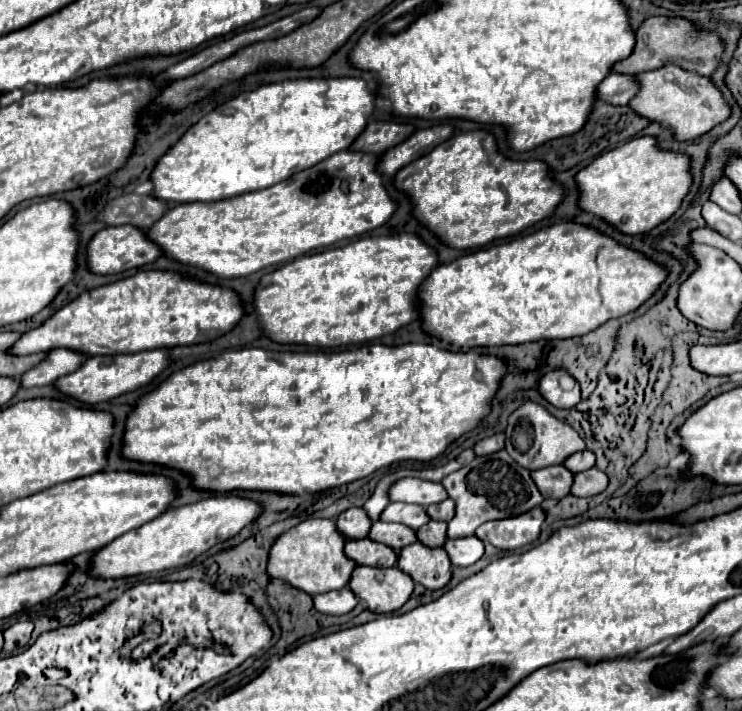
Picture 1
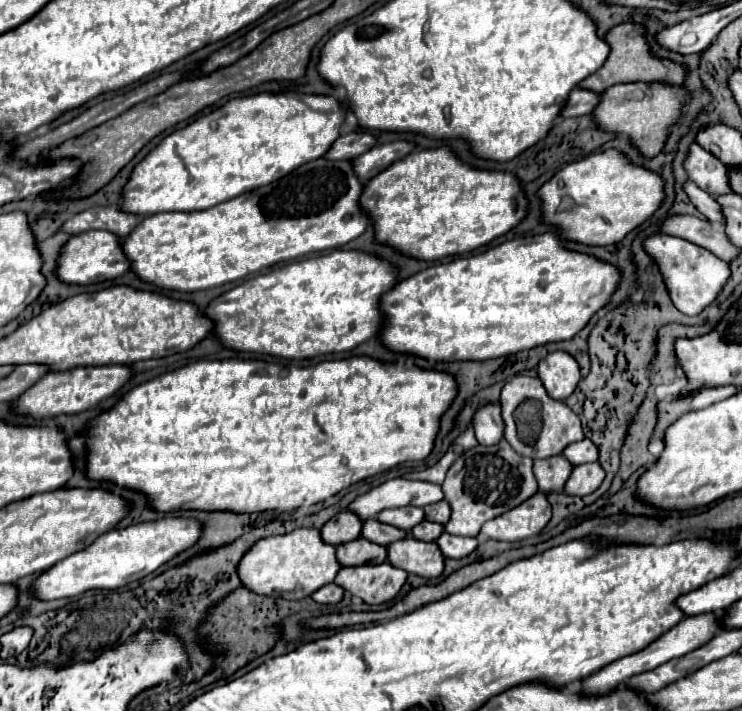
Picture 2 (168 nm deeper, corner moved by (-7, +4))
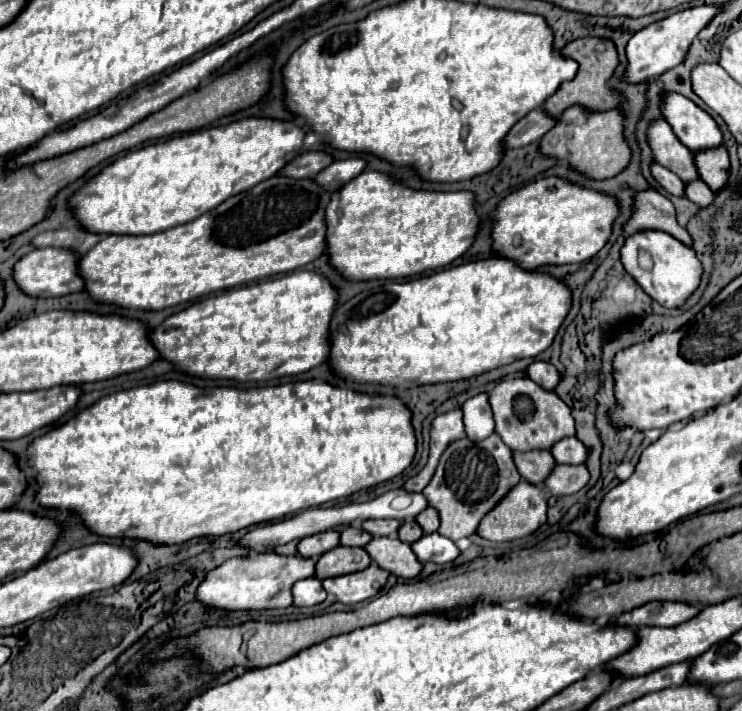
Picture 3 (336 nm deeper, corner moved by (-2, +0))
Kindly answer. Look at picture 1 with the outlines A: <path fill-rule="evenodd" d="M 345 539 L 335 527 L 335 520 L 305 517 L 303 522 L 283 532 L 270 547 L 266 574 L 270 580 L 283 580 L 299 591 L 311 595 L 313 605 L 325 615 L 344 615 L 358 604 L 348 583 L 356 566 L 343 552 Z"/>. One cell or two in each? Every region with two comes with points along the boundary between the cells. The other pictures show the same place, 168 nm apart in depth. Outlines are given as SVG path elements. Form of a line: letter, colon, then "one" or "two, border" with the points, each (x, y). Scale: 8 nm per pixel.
A: two, border (347, 587), (344, 586), (320, 592), (312, 598)

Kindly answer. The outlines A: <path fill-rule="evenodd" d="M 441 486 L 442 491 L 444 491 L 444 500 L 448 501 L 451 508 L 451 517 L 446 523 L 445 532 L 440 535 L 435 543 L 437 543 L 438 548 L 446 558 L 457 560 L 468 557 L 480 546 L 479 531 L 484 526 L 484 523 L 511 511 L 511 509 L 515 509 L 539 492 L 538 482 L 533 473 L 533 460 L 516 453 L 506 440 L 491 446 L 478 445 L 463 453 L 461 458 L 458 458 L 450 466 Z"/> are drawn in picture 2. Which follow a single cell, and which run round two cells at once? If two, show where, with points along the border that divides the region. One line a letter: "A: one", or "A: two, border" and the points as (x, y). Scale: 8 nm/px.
A: two, border (445, 532), (462, 535), (479, 537)

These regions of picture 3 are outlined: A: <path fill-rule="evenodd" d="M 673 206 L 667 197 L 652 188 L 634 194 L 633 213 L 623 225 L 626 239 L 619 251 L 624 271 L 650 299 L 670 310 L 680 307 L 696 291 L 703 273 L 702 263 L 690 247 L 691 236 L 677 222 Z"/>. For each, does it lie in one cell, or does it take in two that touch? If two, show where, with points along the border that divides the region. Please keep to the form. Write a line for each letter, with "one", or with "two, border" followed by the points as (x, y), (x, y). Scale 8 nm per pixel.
A: two, border (625, 236), (638, 230), (657, 229), (667, 232), (689, 246)

